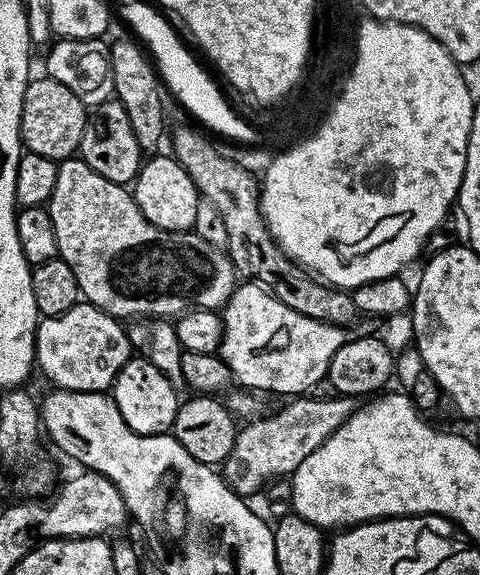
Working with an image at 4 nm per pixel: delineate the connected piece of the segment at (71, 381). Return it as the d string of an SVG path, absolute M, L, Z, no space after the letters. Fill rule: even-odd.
M79 301L77 306L68 308L68 312L64 312L60 316L52 316L51 318L42 318L38 323L38 331L34 337L34 357L36 359L36 366L39 371L43 370L46 373L46 378L59 390L79 390L80 392L106 392L113 387L114 378L120 372L120 368L124 368L124 364L130 361L132 351L130 349L130 341L126 335L123 323L119 319L114 318L110 314L105 314L100 308L91 306L89 302Z

